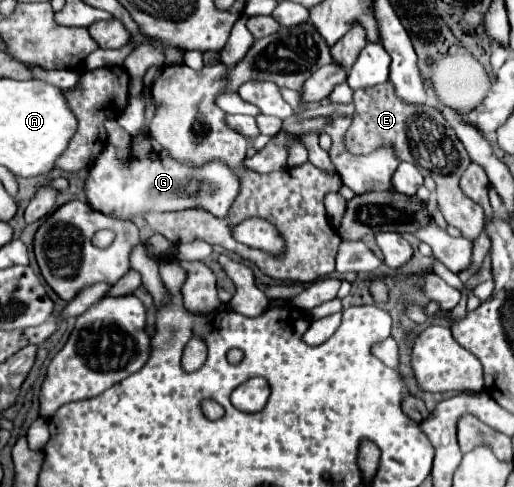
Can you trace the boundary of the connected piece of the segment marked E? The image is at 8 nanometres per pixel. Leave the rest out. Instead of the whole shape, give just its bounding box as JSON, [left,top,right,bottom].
[344,82,484,240]

